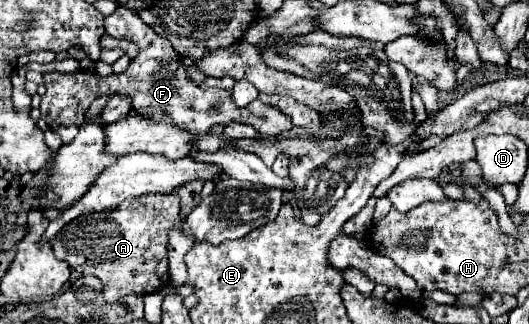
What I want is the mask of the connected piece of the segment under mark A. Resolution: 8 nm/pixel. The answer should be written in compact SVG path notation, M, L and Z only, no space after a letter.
M145 194L145 196L141 196L141 198L127 198L125 202L121 202L121 206L117 206L117 208L113 208L113 210L93 212L93 214L85 214L85 216L81 216L81 218L75 218L73 222L69 222L69 224L57 234L57 238L51 242L51 246L53 246L55 256L57 256L59 260L67 262L67 264L69 264L73 270L77 270L79 274L93 274L93 276L97 276L97 278L103 282L103 296L105 296L107 302L115 302L115 300L119 300L121 296L125 296L125 294L129 294L129 292L135 292L135 294L145 296L145 294L151 294L151 292L155 292L155 290L159 290L159 288L163 288L163 286L169 284L167 246L169 246L169 232L171 232L171 228L179 222L179 208L181 208L181 206L179 206L179 198L177 198L175 194Z

